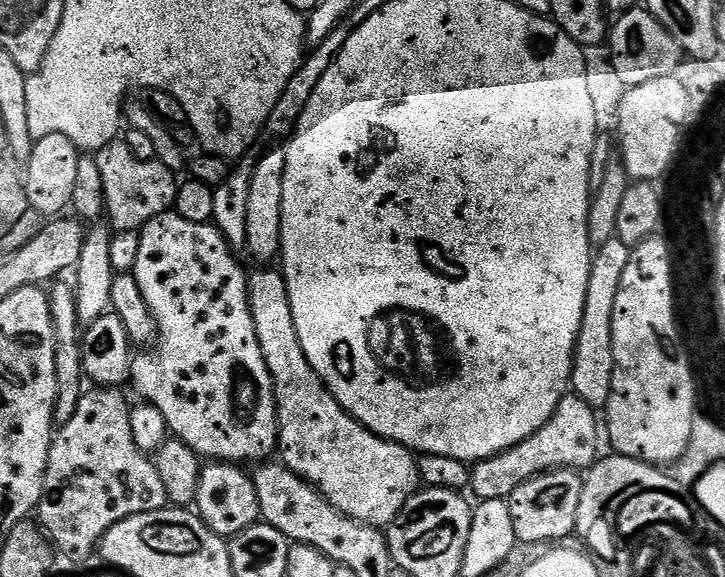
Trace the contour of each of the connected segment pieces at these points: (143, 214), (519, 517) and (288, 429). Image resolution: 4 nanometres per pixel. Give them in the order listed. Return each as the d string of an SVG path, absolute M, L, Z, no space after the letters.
M123 139L111 140L106 146L102 146L95 152L94 158L98 162L98 170L102 170L106 220L116 232L139 232L155 216L161 216L163 212L169 211L175 205L177 177L157 159L143 160L138 158L134 154L134 150L130 150L130 146L124 144Z
M576 470L543 472L530 482L518 486L507 501L510 518L514 518L514 534L521 545L544 544L547 540L564 542L568 535L576 532L578 506L582 502L584 476Z
M260 266L256 273L253 271L248 277L248 301L250 314L254 318L254 330L258 334L258 346L262 346L262 358L266 358L272 388L276 391L279 459L285 468L301 476L306 483L313 484L324 495L326 502L330 502L330 506L352 520L383 529L392 523L402 506L406 506L408 499L421 487L417 457L409 448L375 436L332 397L314 366L310 366L302 350L302 342L298 342L298 330L294 330L294 314L290 310L290 294L283 271L276 269L275 272L272 266Z

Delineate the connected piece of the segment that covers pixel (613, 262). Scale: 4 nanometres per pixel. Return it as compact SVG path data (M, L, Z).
M615 236L595 249L590 266L590 282L586 282L586 306L582 306L582 326L578 330L576 349L572 355L571 391L582 402L597 410L607 409L614 382L614 301L618 299L618 285L632 248Z

